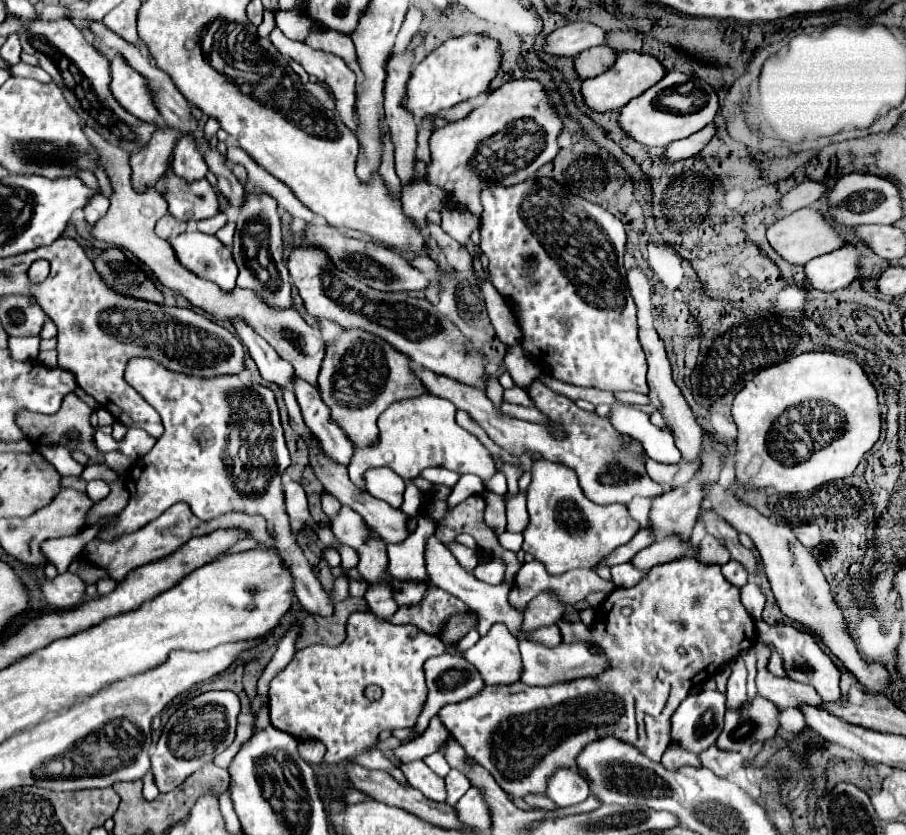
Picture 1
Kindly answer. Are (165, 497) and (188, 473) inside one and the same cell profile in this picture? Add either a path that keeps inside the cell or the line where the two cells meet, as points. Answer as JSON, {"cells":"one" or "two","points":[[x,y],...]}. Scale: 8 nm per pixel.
{"cells":"one","points":[[171,483]]}

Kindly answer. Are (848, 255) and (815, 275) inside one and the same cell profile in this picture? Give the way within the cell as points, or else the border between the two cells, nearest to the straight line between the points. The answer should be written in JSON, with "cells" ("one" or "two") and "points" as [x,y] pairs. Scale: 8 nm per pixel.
{"cells":"one","points":[[833,273]]}

